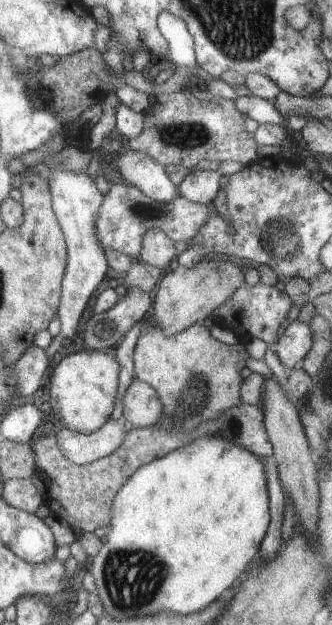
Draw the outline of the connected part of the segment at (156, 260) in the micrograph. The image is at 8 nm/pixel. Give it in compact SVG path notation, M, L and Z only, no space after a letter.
M158 228L148 230L143 235L138 257L143 263L166 269L166 265L176 257L176 247L167 232Z

